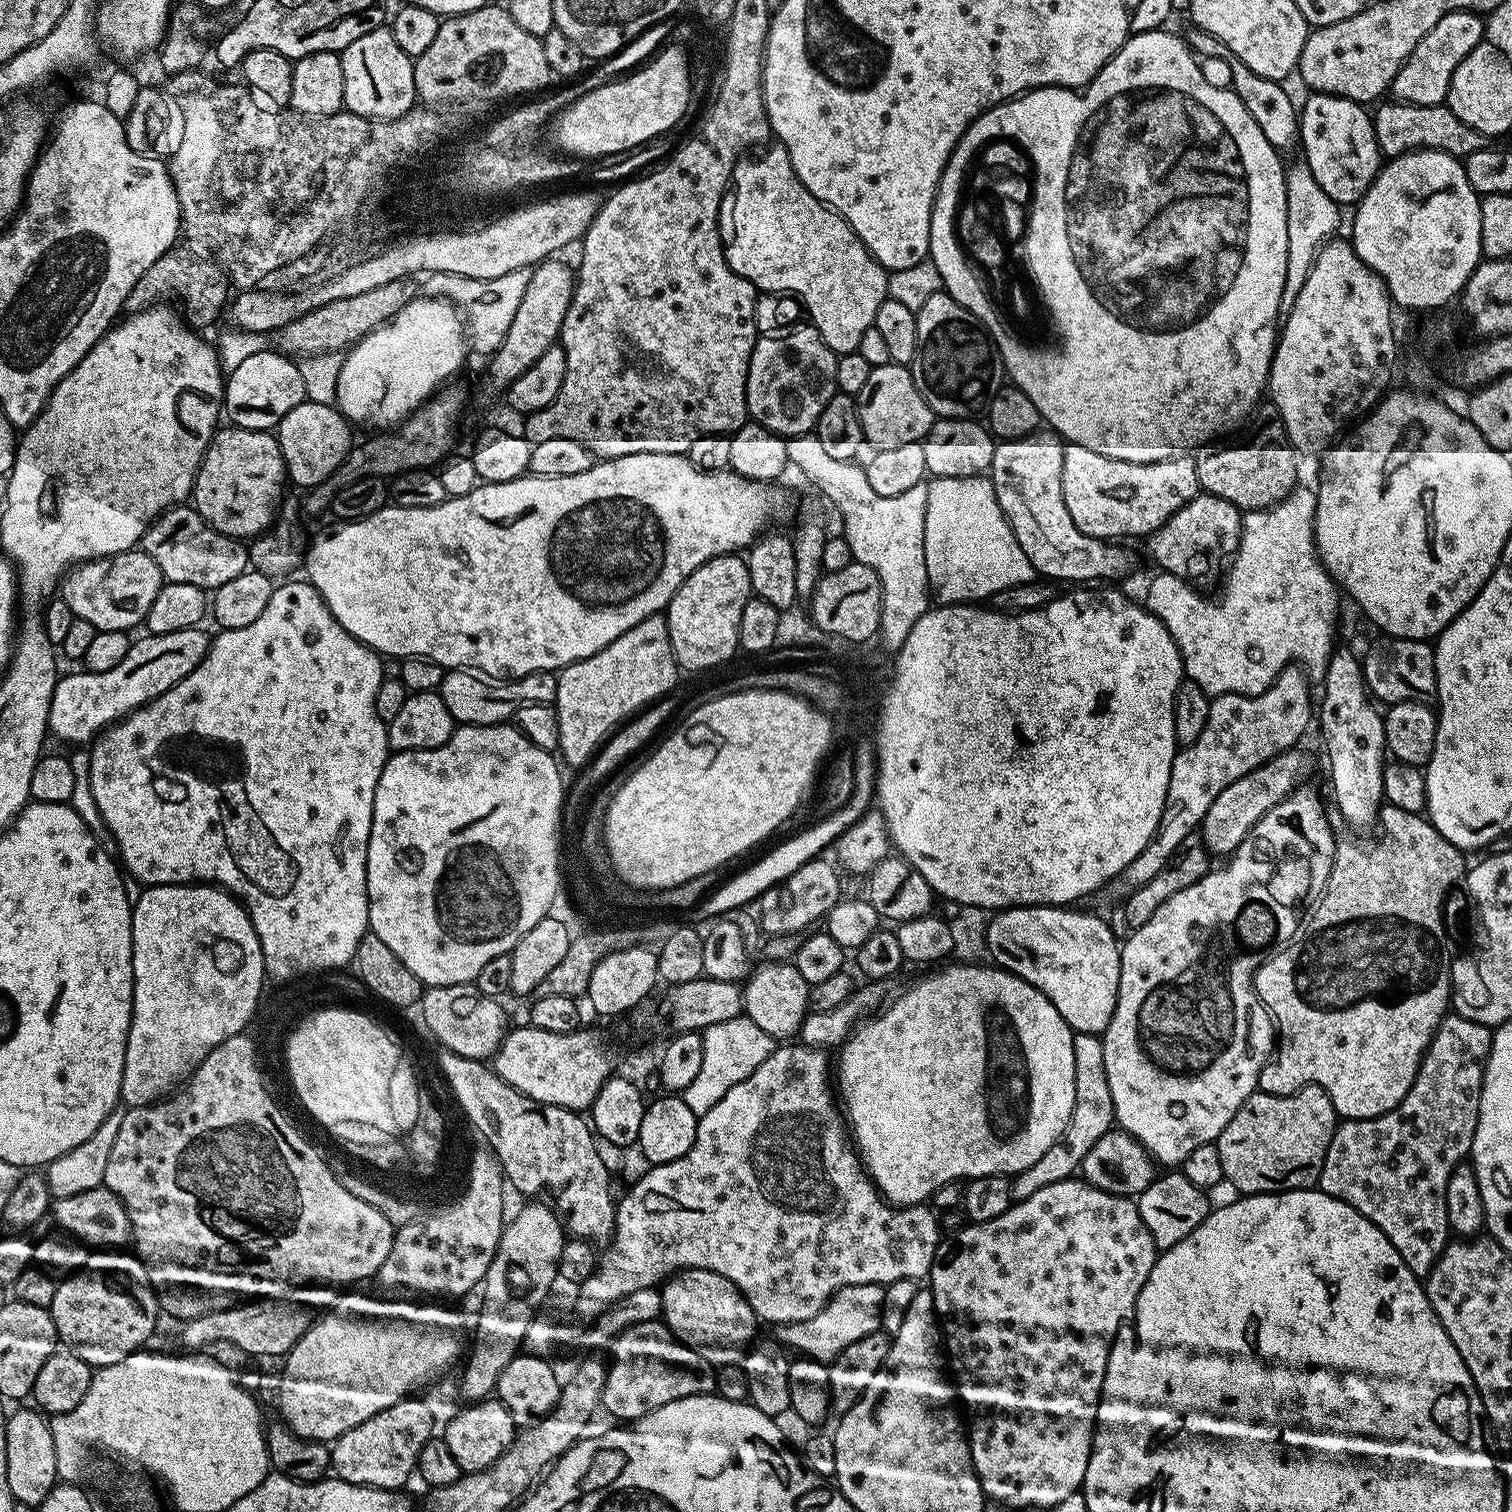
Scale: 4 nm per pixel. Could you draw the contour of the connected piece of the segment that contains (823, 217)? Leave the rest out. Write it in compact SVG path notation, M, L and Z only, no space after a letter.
M776 142L773 145L769 152L762 153L757 160L741 159L734 171L732 171L731 183L734 185L734 191L730 196L730 204L732 200L732 237L727 237L724 257L728 259L728 265L739 276L746 278L760 292L791 292L793 296L797 297L801 305L806 309L806 316L810 324L813 328L816 328L818 334L821 335L822 342L829 347L829 350L835 354L854 352L858 342L862 342L862 334L866 334L866 330L875 325L878 306L882 306L882 302L888 299L889 269L883 268L874 259L870 254L870 250L866 250L862 238L858 238L858 234L854 234L851 226L833 208L828 207L818 198L814 198L814 194L810 194L810 190L806 190L806 186L798 178L798 174L794 170L794 166L790 162L790 154L784 149L783 144Z

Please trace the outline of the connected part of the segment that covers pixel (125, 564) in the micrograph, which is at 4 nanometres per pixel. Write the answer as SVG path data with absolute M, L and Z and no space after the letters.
M133 550L120 552L109 560L90 560L75 565L62 581L62 598L78 620L90 622L97 632L128 632L147 621L150 606L165 583L154 558L142 550Z

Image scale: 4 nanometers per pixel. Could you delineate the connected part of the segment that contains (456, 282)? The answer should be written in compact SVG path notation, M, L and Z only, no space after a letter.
M519 268L510 274L502 274L502 278L479 280L438 272L427 279L429 280L427 291L437 298L452 301L460 309L465 321L468 321L466 330L470 335L470 348L473 353L491 354L506 338L510 322L514 322L518 302L522 302L522 294L526 294L528 274L529 269Z

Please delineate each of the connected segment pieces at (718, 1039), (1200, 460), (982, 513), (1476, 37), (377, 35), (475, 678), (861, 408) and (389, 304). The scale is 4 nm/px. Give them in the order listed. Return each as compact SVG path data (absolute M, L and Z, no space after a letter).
M739 1015L730 1018L730 1022L718 1022L718 1026L705 1028L703 1033L704 1049L702 1050L702 1066L698 1070L698 1078L690 1082L682 1093L686 1106L694 1110L697 1118L704 1116L710 1106L714 1106L730 1090L730 1086L738 1086L778 1047L777 1041L762 1026L757 1026L749 1016Z
M1271 402L1261 403L1249 415L1242 432L1248 435L1248 440L1241 444L1232 444L1229 448L1218 449L1217 452L1207 452L1209 449L1204 446L1195 449L1198 482L1207 495L1222 498L1244 512L1272 508L1297 487L1298 453L1288 443L1282 418L1276 405Z
M987 475L966 478L936 476L927 481L926 574L933 597L941 605L987 601L998 590L1031 584L1037 579L1036 567L1018 546L1010 522L998 506L994 486Z
M1474 12L1446 14L1446 18L1442 18L1442 22L1438 22L1438 26L1434 26L1434 30L1430 30L1430 34L1426 34L1426 38L1418 42L1418 46L1414 46L1410 58L1394 78L1391 95L1396 95L1393 97L1397 101L1406 104L1430 106L1445 103L1450 90L1450 78L1458 62L1462 62L1462 58L1466 58L1466 54L1470 54L1470 50L1474 50L1474 46L1478 46L1485 39L1484 23Z
M381 26L362 34L340 53L344 108L377 122L398 119L417 103L414 60L394 42L391 27Z
M470 668L447 669L439 686L442 702L457 725L503 724L511 721L516 711L527 704L552 704L556 698L555 671L531 672L519 678L493 678Z
M887 363L872 370L862 386L856 406L864 439L876 450L894 450L894 446L906 446L906 442L921 442L932 429L934 414L922 394L916 388L911 367Z
M413 277L395 279L375 290L351 298L338 299L335 302L323 304L314 311L307 312L302 318L290 322L278 333L278 339L289 348L289 353L297 357L320 356L322 353L342 352L361 340L368 332L380 327L386 321L392 320L394 314L402 310L412 300L417 299L420 290Z

